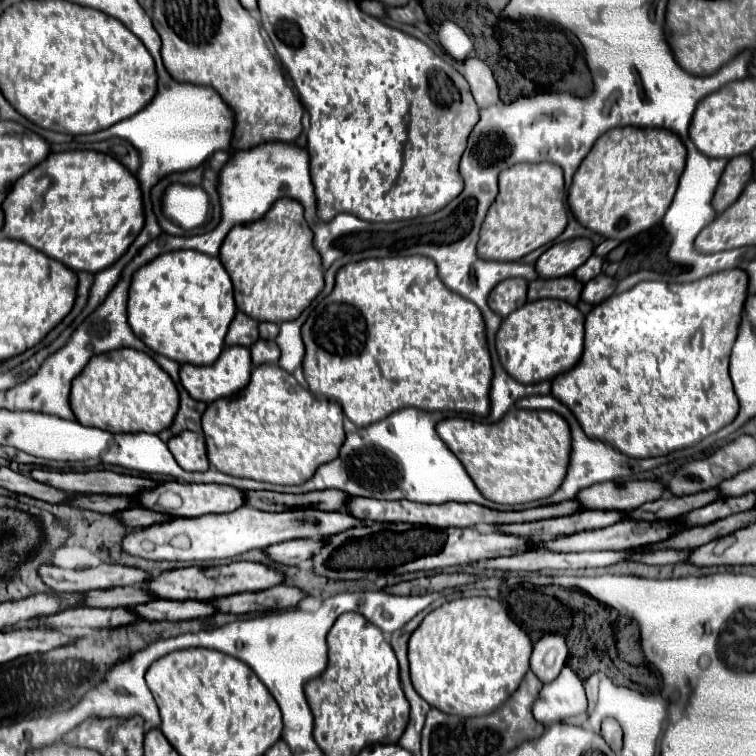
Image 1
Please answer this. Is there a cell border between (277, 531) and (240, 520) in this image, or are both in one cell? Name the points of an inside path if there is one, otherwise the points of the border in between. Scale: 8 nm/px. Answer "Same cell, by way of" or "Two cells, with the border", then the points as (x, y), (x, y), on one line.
Same cell, by way of (255, 534)

